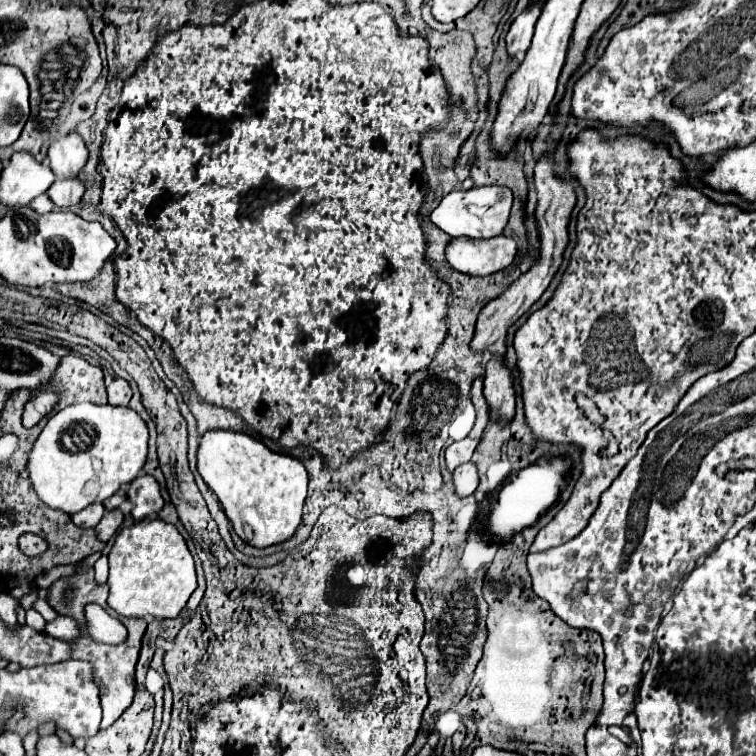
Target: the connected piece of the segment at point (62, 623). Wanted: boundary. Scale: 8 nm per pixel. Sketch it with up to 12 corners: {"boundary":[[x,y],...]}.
{"boundary":[[55,617],[45,623],[45,633],[59,639],[79,635],[77,621]]}

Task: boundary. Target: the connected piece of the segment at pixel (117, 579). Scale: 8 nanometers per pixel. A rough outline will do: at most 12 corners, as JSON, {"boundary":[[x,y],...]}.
{"boundary":[[175,525],[117,533],[109,605],[173,619],[197,587]]}

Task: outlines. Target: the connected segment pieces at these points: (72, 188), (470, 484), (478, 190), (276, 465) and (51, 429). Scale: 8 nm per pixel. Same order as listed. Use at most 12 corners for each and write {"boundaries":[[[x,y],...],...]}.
{"boundaries":[[[57,179],[47,191],[57,207],[81,201],[85,185],[75,179]],[[475,463],[453,471],[457,495],[467,497],[479,485]],[[503,185],[453,191],[431,213],[451,237],[503,233],[513,205]],[[215,429],[197,471],[253,547],[301,525],[307,471]],[[69,405],[29,455],[43,503],[109,499],[147,459],[129,407]]]}

